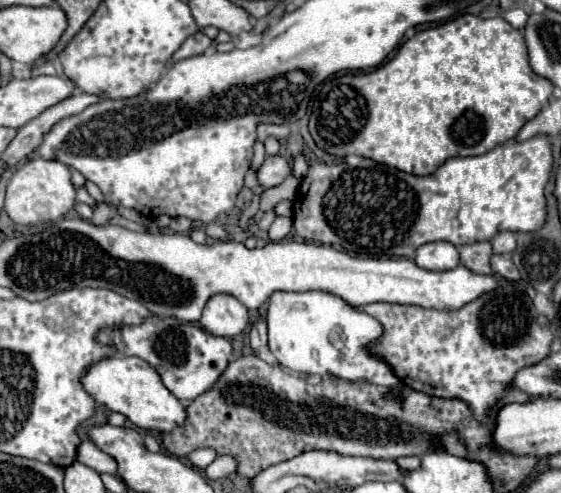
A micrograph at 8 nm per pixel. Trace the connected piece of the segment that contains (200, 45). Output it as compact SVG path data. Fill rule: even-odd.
M196 33L196 35L188 37L184 41L184 45L172 55L172 63L178 63L178 61L192 57L192 55L202 55L202 53L210 51L210 47L212 47L212 41L204 33Z

